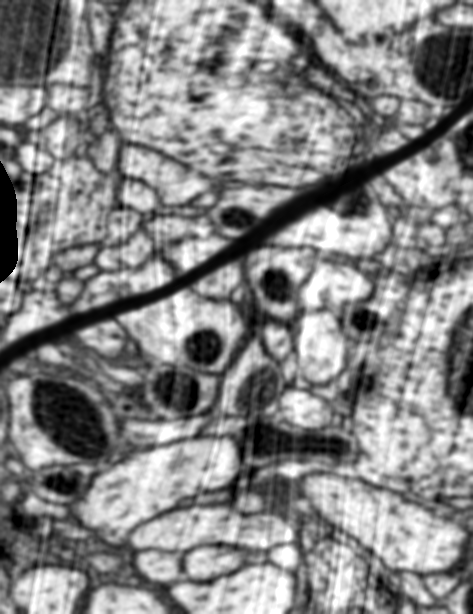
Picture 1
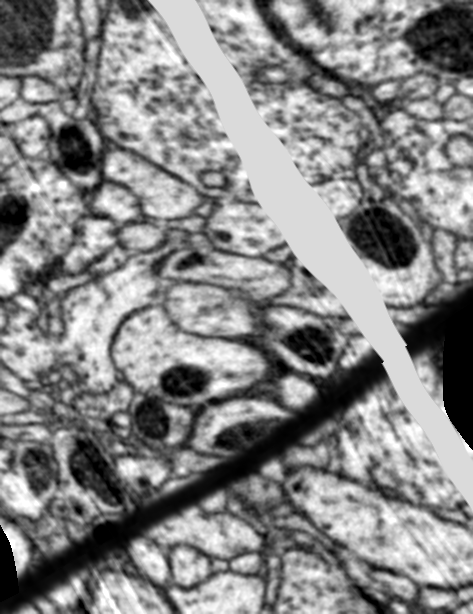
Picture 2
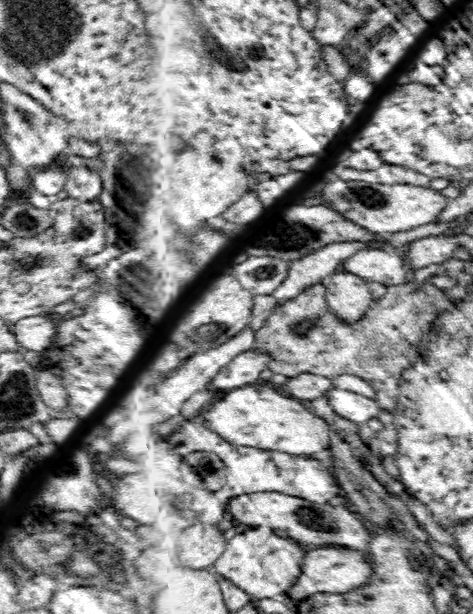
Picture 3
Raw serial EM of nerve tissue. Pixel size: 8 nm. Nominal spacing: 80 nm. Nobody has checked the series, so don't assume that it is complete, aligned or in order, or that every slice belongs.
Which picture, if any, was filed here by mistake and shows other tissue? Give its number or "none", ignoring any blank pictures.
none

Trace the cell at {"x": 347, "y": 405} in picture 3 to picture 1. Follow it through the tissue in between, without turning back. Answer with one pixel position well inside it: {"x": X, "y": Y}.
{"x": 305, "y": 410}

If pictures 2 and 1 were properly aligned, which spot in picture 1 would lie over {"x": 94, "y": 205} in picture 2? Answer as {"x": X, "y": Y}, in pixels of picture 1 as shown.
{"x": 119, "y": 199}

